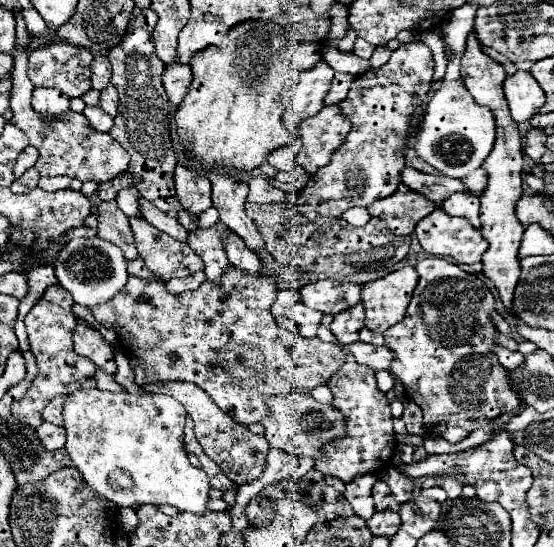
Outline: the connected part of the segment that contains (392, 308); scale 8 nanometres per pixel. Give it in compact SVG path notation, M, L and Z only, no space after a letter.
M404 265L382 279L366 283L362 287L366 327L374 333L384 333L392 325L400 323L406 317L406 309L416 285L418 273L410 265Z

